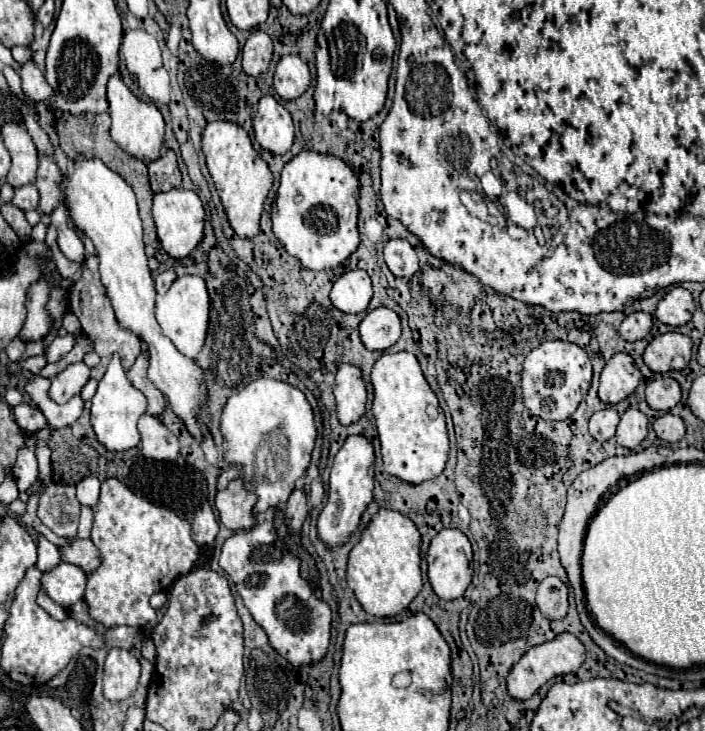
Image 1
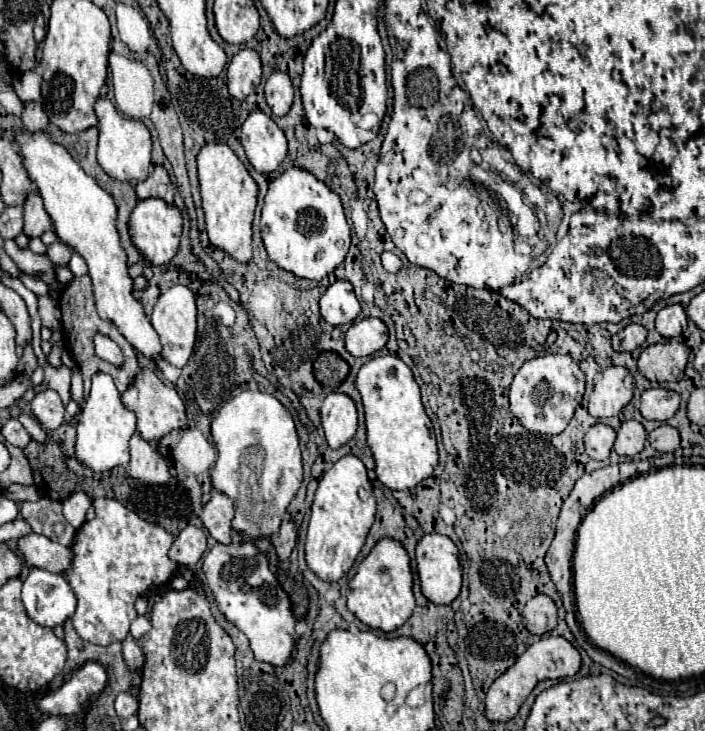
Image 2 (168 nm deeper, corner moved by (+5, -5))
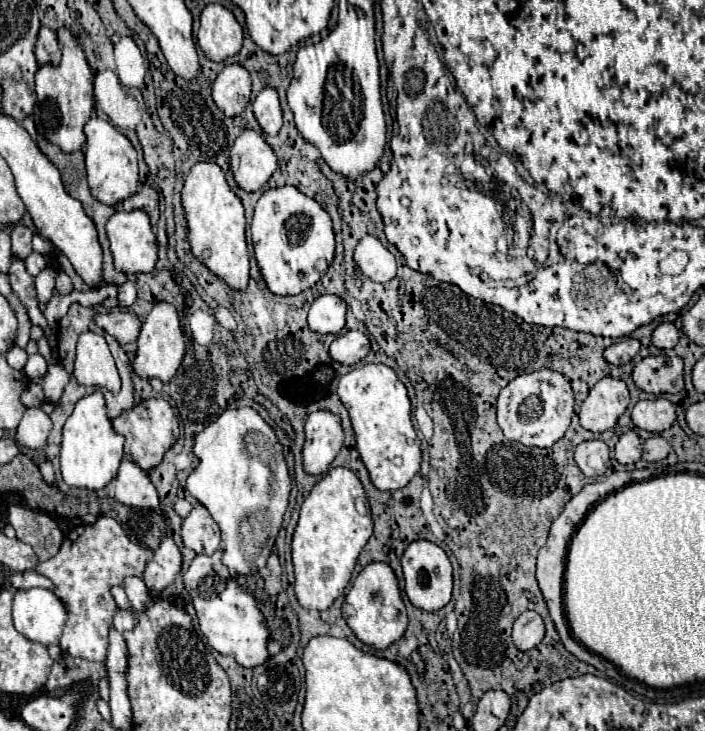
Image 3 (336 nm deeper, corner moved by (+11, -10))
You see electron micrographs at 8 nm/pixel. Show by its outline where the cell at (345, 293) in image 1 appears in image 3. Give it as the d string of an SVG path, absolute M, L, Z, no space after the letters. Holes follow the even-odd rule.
M320 295L308 313L308 325L316 333L340 333L346 325L346 303L338 295Z

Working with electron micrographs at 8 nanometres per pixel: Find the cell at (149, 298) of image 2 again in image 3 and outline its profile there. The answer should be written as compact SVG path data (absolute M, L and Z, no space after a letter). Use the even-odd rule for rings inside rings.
M118 309L112 313L98 313L96 323L100 323L100 327L104 327L104 331L108 331L112 337L116 337L120 345L136 341L140 335L140 327L142 327L142 321L138 319L138 315L134 311L126 311L126 309L122 309L122 311Z

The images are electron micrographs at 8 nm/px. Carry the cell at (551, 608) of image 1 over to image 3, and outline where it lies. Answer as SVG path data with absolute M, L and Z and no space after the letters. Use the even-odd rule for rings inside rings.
M524 611L514 623L512 639L514 639L514 645L520 651L534 649L544 639L544 621L542 621L542 617L536 611Z

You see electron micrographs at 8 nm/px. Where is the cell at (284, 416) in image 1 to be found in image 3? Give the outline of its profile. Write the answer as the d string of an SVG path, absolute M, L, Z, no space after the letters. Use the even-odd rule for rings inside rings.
M252 407L226 409L196 435L194 453L200 459L186 489L214 517L222 531L222 563L236 575L250 575L266 565L274 539L288 509L292 479L274 429Z

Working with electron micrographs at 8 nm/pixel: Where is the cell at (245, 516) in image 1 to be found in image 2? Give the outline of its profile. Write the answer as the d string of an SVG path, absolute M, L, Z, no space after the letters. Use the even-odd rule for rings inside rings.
M216 492L210 498L210 502L204 504L200 514L204 528L220 544L228 544L232 538L232 528L230 528L232 518L234 518L234 504L230 502L230 498L226 498L220 492Z

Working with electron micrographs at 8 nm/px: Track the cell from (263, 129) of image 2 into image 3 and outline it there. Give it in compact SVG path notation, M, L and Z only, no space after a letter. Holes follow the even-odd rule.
M244 129L230 151L230 169L240 189L262 189L278 169L274 149L254 129Z

